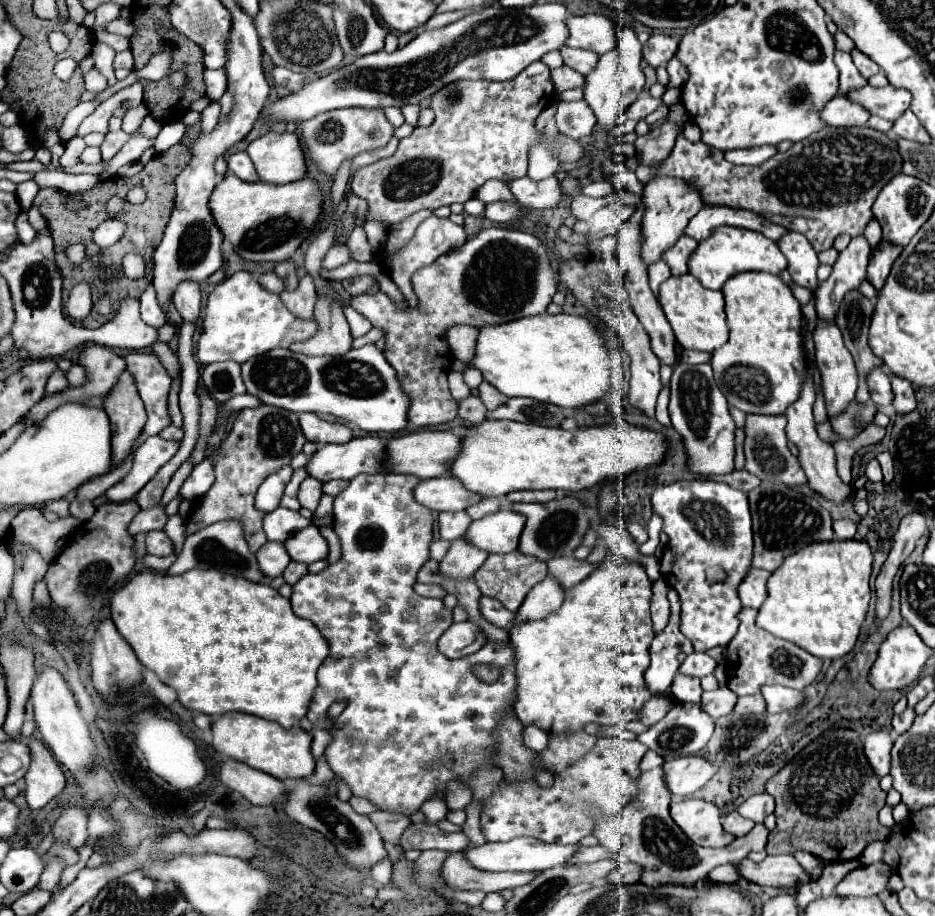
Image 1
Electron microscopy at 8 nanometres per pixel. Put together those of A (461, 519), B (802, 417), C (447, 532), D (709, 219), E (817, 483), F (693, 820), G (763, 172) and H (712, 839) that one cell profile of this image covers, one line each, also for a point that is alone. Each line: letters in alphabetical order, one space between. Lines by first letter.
A C
B E
D
F H
G

